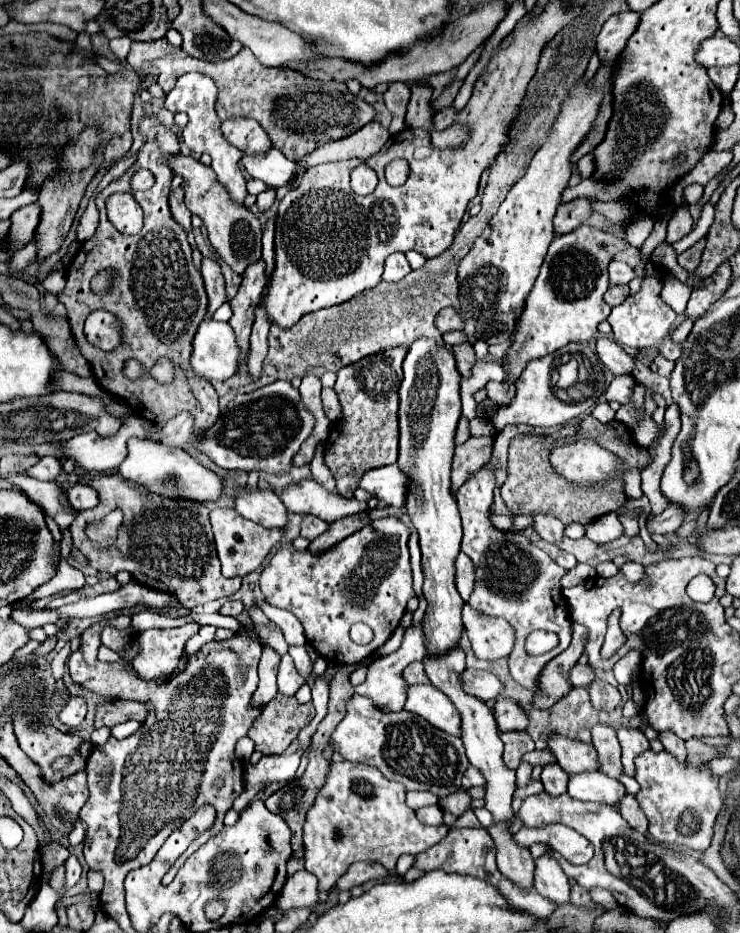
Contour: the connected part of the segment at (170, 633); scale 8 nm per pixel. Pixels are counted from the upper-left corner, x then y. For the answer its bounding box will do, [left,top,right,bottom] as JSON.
[133,621,199,679]

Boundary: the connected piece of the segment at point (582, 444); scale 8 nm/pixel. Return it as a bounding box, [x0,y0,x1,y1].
[551,439,619,485]

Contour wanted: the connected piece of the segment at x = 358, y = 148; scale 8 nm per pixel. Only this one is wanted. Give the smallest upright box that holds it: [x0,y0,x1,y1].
[299,121,389,169]

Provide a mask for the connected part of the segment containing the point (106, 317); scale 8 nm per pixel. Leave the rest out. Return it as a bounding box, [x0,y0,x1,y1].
[84,311,121,351]

